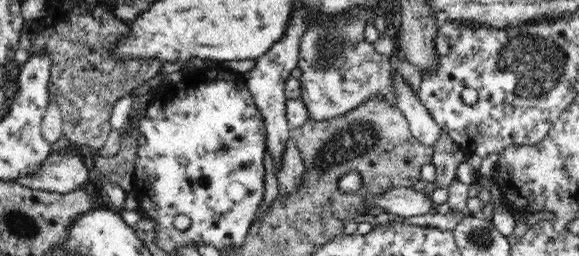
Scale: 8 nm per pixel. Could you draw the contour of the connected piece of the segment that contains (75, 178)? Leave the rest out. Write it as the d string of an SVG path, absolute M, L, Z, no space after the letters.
M52 153L52 161L48 161L48 173L34 175L34 177L22 177L17 182L32 190L68 194L78 190L81 185L89 181L90 169L88 174L86 165L78 157L66 157L66 155Z

